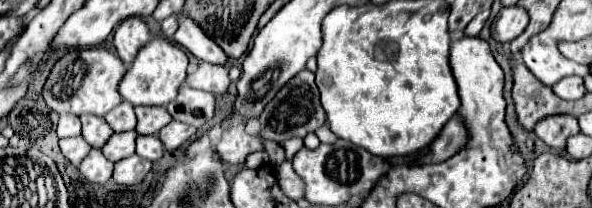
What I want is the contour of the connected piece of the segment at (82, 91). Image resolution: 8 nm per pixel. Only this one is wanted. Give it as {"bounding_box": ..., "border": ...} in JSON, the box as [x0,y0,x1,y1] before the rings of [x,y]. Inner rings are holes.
{"bounding_box":[42,47,126,117],"border":[[[104,47],[74,49],[62,55],[54,63],[42,87],[42,99],[56,113],[72,113],[72,115],[92,113],[92,115],[104,117],[122,101],[118,93],[118,83],[124,77],[124,73],[126,73],[126,65],[122,63],[122,59]],[[84,69],[86,69],[86,75],[84,75]]]}

